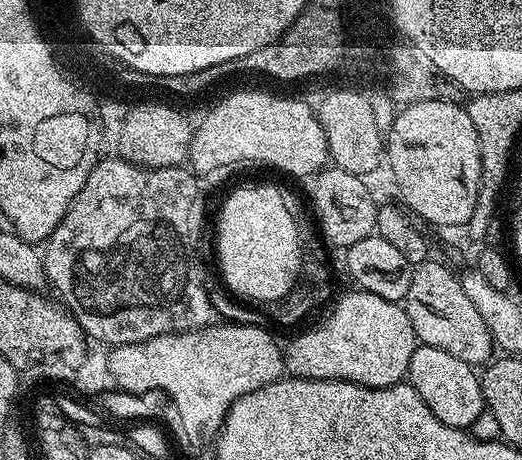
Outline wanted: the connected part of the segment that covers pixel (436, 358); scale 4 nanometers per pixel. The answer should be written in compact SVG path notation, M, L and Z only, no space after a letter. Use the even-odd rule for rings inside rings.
M417 344L414 355L410 355L406 381L414 387L414 391L418 391L418 395L422 395L422 403L430 407L438 420L455 429L467 430L486 408L477 370L462 359L450 355L450 351Z

